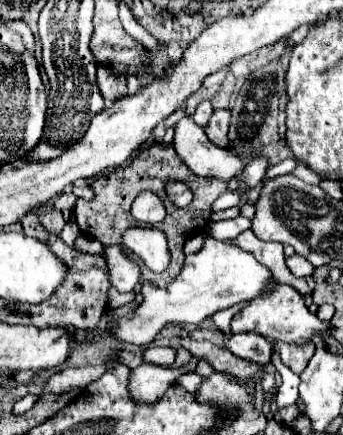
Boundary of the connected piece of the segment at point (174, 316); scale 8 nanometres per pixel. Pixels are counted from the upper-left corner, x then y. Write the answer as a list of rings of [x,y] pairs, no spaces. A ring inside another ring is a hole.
[[[204,232],[204,240],[204,248],[198,254],[186,256],[182,272],[166,290],[152,290],[152,286],[144,284],[144,302],[126,316],[116,318],[112,330],[106,334],[112,334],[120,342],[148,346],[166,324],[198,324],[218,310],[250,302],[272,286],[272,272],[250,252],[244,252],[236,244],[216,240],[208,232]]]

